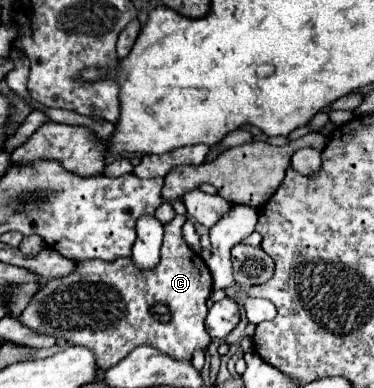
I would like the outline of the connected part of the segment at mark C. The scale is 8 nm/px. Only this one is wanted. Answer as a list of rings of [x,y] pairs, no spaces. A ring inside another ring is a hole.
[[[176,216],[172,222],[164,226],[162,260],[152,272],[140,272],[138,268],[134,268],[130,258],[114,260],[114,264],[106,264],[102,260],[78,262],[72,274],[44,284],[40,292],[34,294],[28,308],[20,316],[20,322],[40,334],[66,338],[68,342],[76,346],[90,348],[96,356],[98,368],[104,372],[116,366],[128,352],[132,352],[136,346],[142,346],[142,344],[154,346],[160,352],[170,354],[178,360],[192,360],[192,352],[196,348],[206,350],[210,344],[210,334],[206,332],[204,320],[208,312],[206,300],[212,292],[212,276],[204,260],[196,256],[194,250],[190,250],[188,244],[184,242],[182,238],[184,222],[186,222],[186,216]]]

